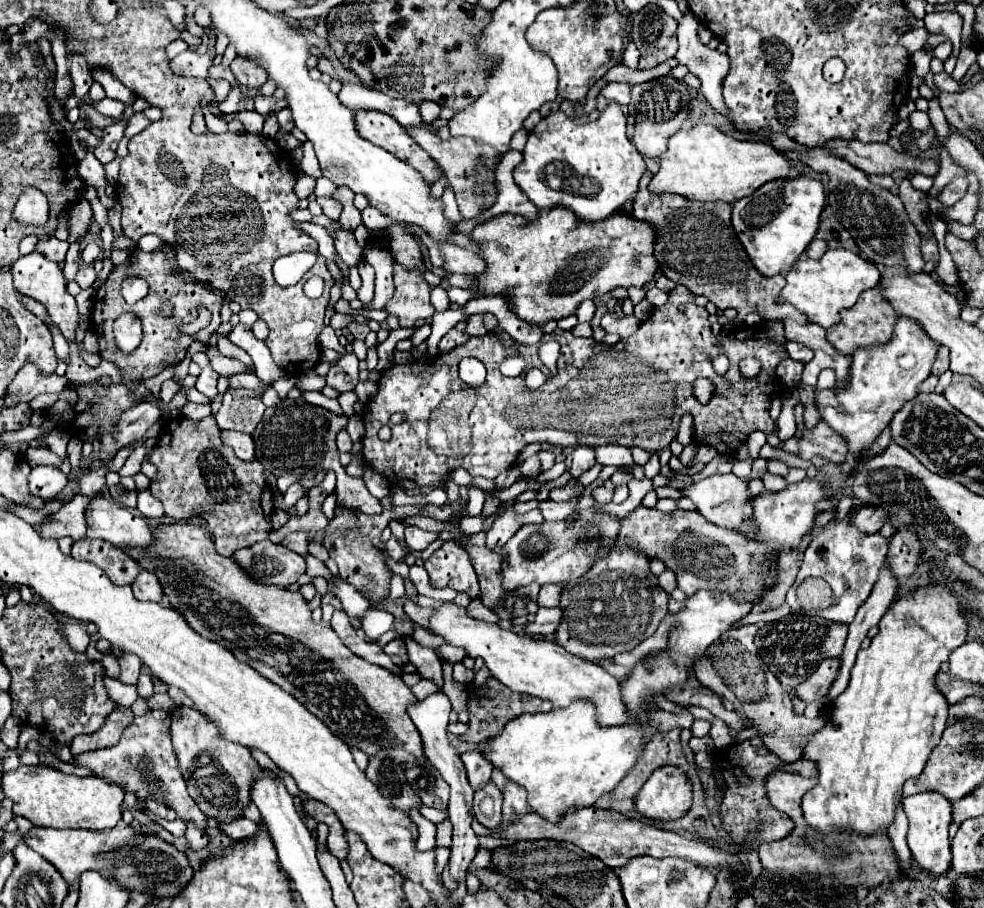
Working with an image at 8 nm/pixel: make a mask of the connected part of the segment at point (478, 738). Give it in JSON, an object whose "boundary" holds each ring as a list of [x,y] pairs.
{"boundary":[[[490,677],[484,687],[470,693],[468,707],[470,707],[470,721],[468,721],[470,727],[460,739],[468,741],[468,743],[476,743],[476,745],[482,743],[488,737],[494,737],[498,731],[502,731],[504,725],[512,717],[520,717],[522,713],[538,713],[538,711],[550,711],[552,709],[552,705],[548,701],[538,701],[538,697],[530,697],[530,695],[524,695],[524,693],[514,693],[494,677]]]}

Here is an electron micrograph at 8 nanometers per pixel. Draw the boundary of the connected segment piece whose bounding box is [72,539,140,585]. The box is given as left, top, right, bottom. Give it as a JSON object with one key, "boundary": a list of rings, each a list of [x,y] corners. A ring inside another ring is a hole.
{"boundary":[[[80,539],[72,545],[72,557],[92,561],[108,573],[116,585],[128,585],[140,573],[138,561],[134,561],[120,547],[114,547],[102,539]]]}

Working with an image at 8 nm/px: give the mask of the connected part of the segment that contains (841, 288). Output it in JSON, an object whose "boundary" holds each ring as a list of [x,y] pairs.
{"boundary":[[[828,249],[822,259],[800,259],[786,275],[786,287],[778,295],[778,303],[786,301],[808,317],[808,323],[830,327],[840,321],[840,311],[856,303],[864,289],[874,289],[880,281],[880,271],[848,249]]]}

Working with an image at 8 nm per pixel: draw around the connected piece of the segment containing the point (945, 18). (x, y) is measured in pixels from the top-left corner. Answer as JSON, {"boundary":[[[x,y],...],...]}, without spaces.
{"boundary":[[[932,11],[932,13],[926,13],[924,23],[930,33],[946,35],[952,41],[952,53],[944,62],[944,71],[952,74],[961,47],[962,15],[958,11],[944,11],[944,13]]]}

